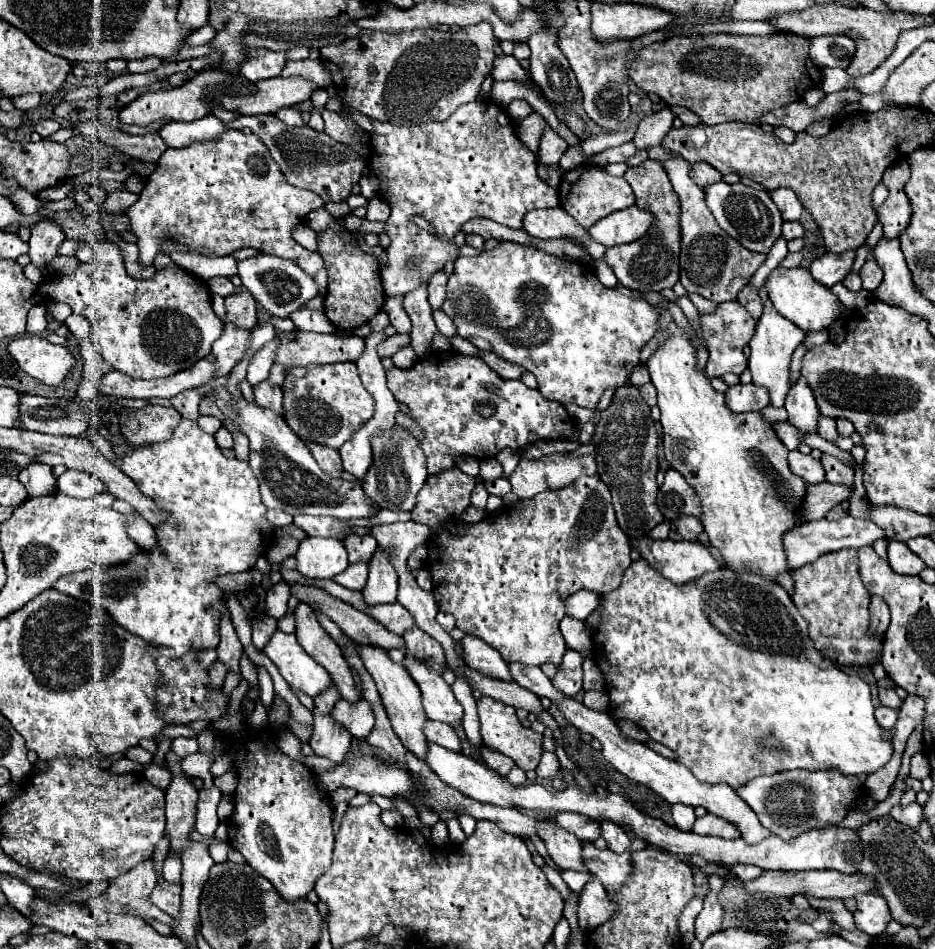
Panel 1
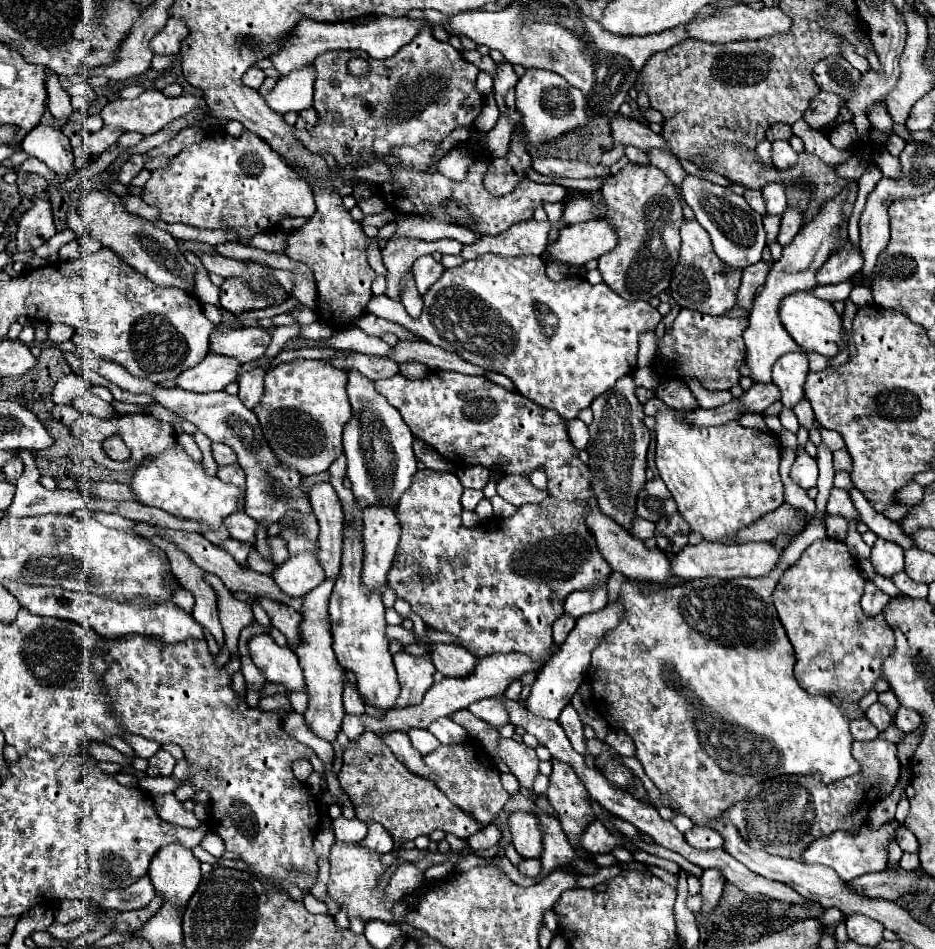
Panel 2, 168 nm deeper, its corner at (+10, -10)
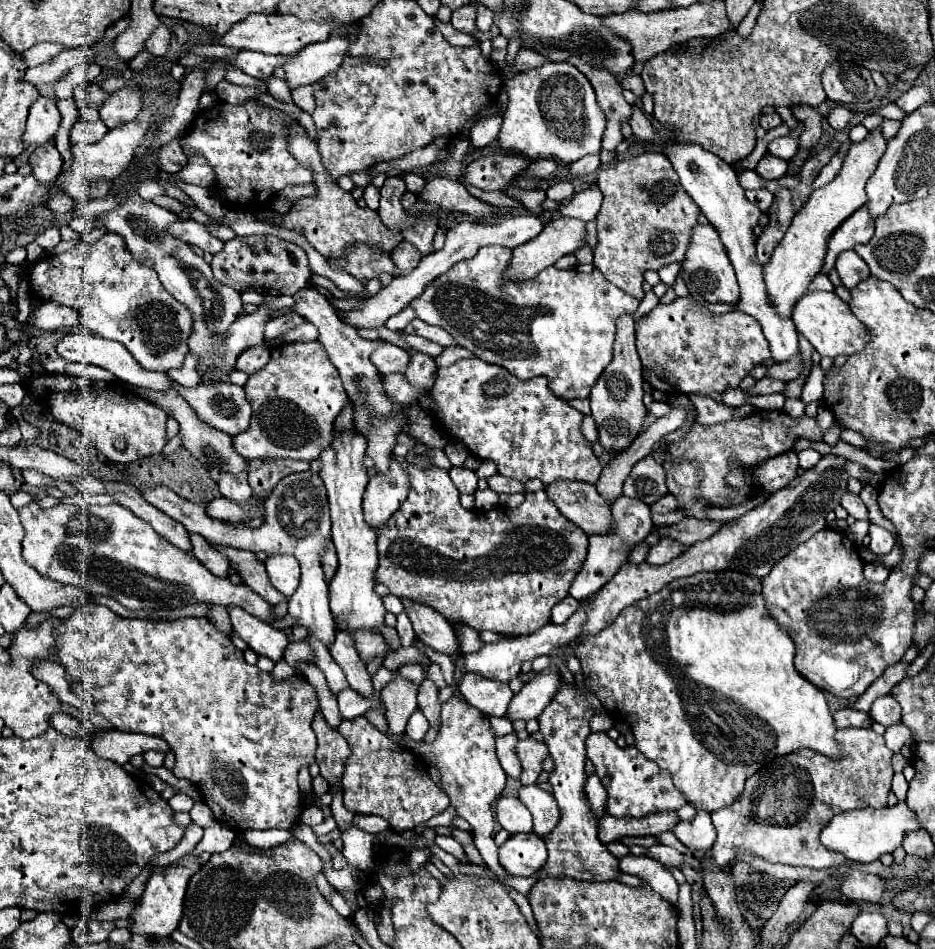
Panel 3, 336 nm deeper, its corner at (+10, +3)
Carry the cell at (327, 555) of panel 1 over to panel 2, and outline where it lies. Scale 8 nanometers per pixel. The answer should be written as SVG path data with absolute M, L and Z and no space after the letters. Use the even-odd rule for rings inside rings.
M298 554L294 558L288 558L272 572L272 578L278 588L292 598L304 596L324 580L316 554Z

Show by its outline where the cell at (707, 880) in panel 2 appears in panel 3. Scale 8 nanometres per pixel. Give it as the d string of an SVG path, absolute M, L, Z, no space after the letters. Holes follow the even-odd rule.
M838 729L836 737L846 737L846 757L832 761L826 759L824 755L818 755L816 751L802 749L792 755L776 757L772 763L762 767L758 773L754 773L750 779L746 779L744 791L738 795L738 799L712 813L712 823L718 831L718 839L712 845L712 861L714 865L728 865L734 855L738 853L754 853L760 855L762 859L770 863L784 863L784 865L798 865L798 867L812 867L812 869L826 869L842 863L848 863L864 873L870 873L881 878L890 878L892 870L884 866L880 860L872 863L856 863L848 861L844 855L830 851L822 847L820 843L820 829L836 815L852 809L862 809L862 807L886 807L888 791L890 791L890 781L894 777L892 769L892 751L886 747L884 737L876 735L872 729Z

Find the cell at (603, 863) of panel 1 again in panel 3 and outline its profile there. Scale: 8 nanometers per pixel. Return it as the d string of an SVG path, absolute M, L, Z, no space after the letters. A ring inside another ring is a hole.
M528 785L520 789L518 797L534 817L534 833L540 837L548 837L560 819L560 809L552 793L542 791L538 785Z

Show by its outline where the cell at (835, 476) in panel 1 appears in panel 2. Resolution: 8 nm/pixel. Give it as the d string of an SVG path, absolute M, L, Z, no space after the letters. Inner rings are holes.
M832 488L832 492L830 492L828 514L832 514L832 516L842 516L842 518L846 518L846 520L860 522L860 514L858 514L858 510L856 510L854 504L852 504L850 494L848 494L848 492L842 492L842 490L838 490L838 488Z

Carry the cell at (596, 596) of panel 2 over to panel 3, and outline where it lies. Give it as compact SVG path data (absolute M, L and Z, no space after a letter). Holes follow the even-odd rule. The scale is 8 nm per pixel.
M624 497L612 503L612 515L614 515L614 523L616 529L610 535L590 535L590 547L588 547L588 557L582 565L582 571L576 575L572 587L570 587L570 595L578 601L584 601L588 597L592 597L594 593L598 593L618 571L618 567L622 563L626 563L628 557L628 549L634 547L636 543L640 543L652 529L652 519L650 519L650 507L646 503L640 503L638 499L630 499Z

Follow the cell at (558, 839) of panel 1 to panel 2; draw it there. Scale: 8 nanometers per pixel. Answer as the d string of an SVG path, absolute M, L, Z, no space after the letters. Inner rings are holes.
M512 812L508 818L508 830L512 834L512 844L522 858L540 858L542 854L542 834L534 814Z

